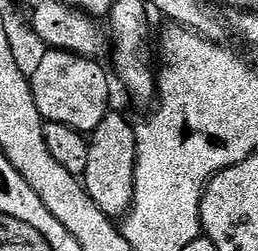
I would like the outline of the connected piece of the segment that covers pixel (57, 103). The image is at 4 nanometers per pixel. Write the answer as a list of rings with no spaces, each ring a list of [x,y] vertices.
[[[47,48],[45,52],[34,73],[29,74],[36,111],[40,111],[43,122],[64,123],[64,127],[72,127],[78,133],[88,135],[93,129],[100,127],[100,119],[111,112],[111,74],[108,69],[106,74],[103,62],[93,57],[81,57],[68,53],[65,49]]]

